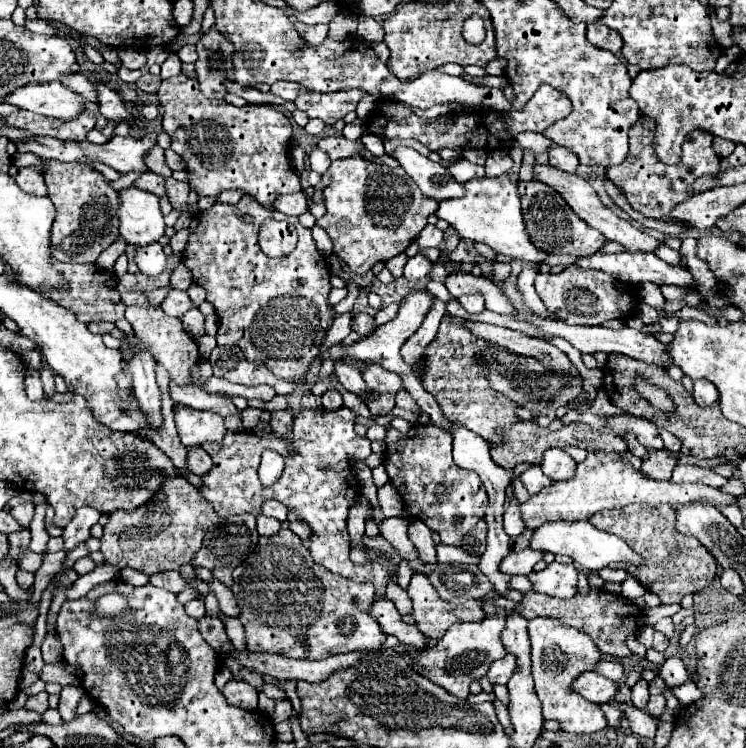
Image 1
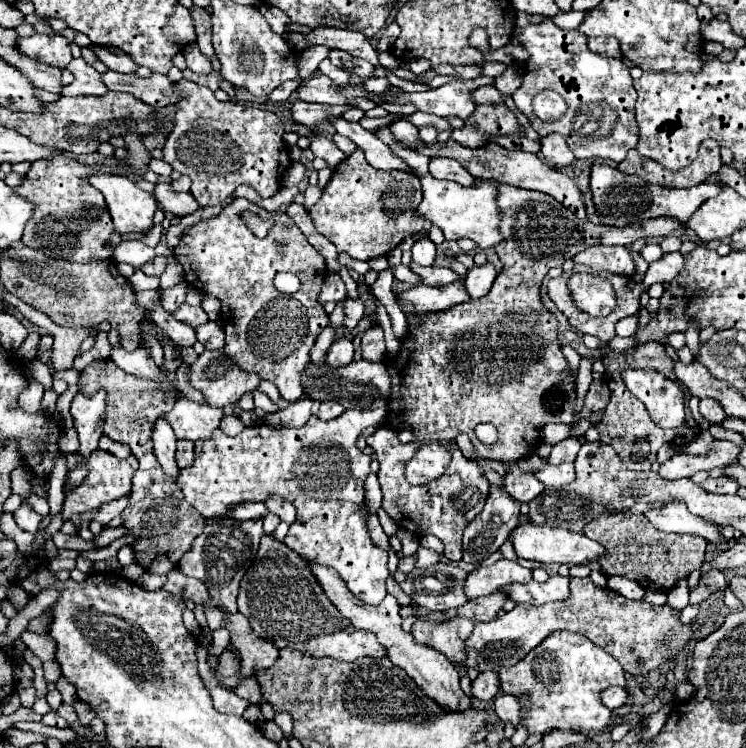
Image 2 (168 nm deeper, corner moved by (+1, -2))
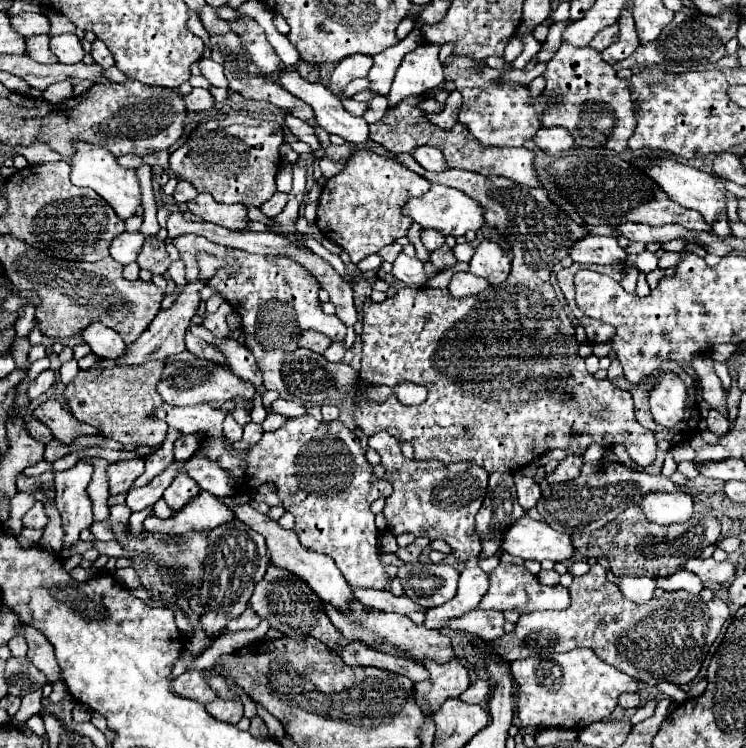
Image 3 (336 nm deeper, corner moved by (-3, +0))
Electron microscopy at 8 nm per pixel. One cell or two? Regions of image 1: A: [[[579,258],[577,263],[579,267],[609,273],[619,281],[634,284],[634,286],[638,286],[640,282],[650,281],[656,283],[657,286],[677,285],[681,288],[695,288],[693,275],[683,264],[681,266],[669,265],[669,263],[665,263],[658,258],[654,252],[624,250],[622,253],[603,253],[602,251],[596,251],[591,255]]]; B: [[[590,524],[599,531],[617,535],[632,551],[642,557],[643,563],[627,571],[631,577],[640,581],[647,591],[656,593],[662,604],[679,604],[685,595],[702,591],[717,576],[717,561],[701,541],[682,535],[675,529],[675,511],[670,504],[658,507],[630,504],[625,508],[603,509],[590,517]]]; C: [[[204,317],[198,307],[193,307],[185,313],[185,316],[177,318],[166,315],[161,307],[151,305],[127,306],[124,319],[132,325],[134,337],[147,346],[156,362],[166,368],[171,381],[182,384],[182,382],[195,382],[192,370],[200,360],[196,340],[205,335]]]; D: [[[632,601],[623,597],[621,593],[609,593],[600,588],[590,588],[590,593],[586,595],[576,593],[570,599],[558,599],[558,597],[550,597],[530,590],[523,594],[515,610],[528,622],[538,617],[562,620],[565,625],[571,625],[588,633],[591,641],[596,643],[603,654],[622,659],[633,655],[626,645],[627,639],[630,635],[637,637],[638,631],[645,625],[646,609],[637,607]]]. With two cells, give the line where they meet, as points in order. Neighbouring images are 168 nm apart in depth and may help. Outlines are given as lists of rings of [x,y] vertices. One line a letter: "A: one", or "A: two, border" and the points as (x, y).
A: one
B: one
C: two, border (179, 318), (183, 328), (195, 340)
D: one

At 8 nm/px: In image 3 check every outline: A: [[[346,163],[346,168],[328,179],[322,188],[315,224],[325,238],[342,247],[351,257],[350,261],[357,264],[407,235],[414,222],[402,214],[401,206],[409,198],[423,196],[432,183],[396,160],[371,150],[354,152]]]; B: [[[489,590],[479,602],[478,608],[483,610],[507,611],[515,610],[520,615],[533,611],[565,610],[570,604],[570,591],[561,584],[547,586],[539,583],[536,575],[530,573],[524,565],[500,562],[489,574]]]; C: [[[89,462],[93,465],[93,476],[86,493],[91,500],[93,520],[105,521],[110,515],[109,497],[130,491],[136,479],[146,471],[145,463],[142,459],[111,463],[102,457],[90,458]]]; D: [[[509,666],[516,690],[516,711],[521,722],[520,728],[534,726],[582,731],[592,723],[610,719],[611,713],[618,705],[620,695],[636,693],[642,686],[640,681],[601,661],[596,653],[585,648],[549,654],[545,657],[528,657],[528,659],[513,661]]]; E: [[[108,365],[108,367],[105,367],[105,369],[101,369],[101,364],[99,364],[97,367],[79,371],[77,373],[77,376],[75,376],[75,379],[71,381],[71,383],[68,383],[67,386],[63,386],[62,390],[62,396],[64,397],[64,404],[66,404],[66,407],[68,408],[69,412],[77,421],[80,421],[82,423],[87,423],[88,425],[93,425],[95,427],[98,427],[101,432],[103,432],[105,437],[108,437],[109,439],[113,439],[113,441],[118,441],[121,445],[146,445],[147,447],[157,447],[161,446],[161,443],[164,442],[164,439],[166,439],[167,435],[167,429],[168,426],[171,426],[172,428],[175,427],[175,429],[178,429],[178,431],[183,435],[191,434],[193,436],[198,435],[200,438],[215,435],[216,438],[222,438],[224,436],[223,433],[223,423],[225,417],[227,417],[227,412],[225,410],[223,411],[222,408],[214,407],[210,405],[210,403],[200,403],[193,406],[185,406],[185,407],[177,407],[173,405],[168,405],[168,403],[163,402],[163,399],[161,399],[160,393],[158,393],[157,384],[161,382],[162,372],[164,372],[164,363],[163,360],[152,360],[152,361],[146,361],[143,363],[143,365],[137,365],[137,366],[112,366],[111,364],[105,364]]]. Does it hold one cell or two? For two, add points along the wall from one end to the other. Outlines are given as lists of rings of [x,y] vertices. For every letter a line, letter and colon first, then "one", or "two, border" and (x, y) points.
A: one
B: one
C: two, border (111, 463), (106, 469), (108, 491), (111, 494)
D: one
E: two, border (164, 402), (158, 405), (153, 412), (168, 425)

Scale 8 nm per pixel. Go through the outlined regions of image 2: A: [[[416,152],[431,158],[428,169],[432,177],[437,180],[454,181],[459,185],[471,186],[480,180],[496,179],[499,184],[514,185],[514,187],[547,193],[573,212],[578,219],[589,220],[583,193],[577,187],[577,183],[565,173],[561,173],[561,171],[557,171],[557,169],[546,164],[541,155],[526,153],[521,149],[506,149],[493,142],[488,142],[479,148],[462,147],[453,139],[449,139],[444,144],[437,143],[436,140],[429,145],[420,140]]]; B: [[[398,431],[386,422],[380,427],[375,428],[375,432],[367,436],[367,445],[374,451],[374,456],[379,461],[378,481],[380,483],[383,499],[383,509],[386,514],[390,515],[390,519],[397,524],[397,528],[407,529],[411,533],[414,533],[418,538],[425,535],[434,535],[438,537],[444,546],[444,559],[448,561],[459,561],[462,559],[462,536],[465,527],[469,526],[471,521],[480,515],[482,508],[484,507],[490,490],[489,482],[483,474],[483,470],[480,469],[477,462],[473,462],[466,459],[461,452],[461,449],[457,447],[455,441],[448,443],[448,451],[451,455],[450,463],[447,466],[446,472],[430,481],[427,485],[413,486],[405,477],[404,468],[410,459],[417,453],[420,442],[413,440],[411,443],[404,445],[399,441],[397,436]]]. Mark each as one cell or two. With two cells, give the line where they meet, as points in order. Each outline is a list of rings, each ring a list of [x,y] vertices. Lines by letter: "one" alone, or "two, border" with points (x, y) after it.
A: two, border (431, 158), (433, 156), (454, 158), (478, 180)
B: one

